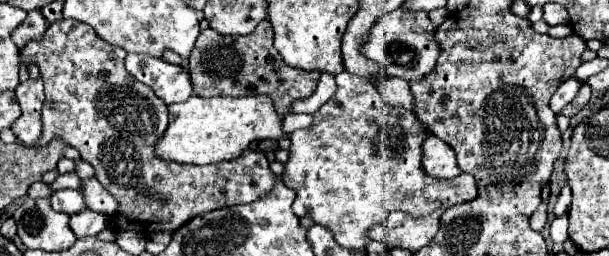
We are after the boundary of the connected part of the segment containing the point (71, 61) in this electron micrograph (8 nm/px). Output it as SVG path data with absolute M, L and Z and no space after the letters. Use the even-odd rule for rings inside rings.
M60 19L52 23L40 43L28 43L20 49L20 61L26 67L30 67L30 63L38 65L46 91L46 101L42 107L44 127L36 147L46 147L52 139L62 139L66 145L78 149L80 157L94 167L96 179L118 201L118 211L110 219L114 227L122 227L118 231L138 231L144 237L158 231L174 233L180 225L188 223L200 213L256 201L274 187L274 173L268 167L264 151L244 149L240 157L214 165L180 165L160 159L156 155L156 143L168 127L168 109L150 87L136 83L136 79L128 75L124 57L124 49L102 43L92 27L72 19Z

